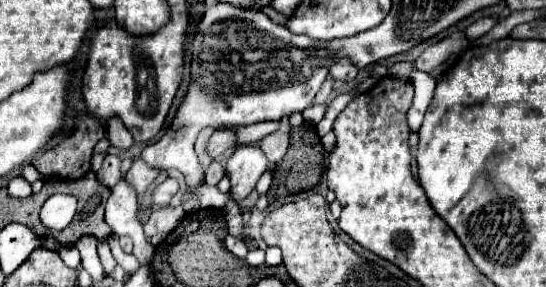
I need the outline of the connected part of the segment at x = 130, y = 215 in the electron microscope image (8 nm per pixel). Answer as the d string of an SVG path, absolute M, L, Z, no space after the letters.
M121 181L111 189L111 197L105 205L105 219L107 225L117 235L129 235L133 239L133 255L137 259L151 259L153 257L153 245L147 241L143 227L137 223L137 199L135 191Z

